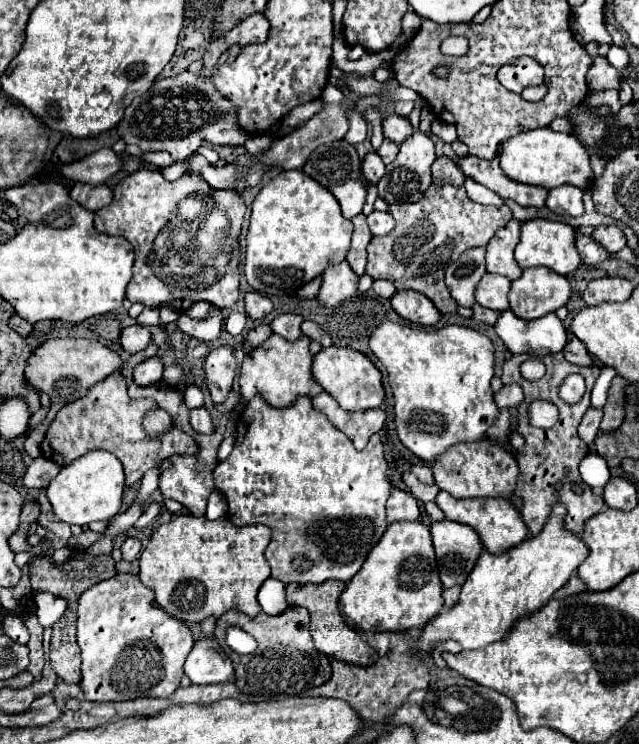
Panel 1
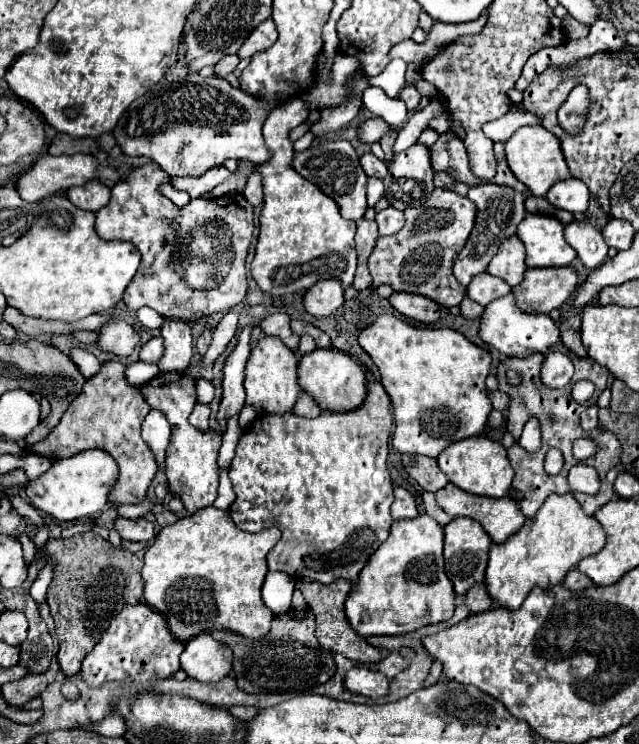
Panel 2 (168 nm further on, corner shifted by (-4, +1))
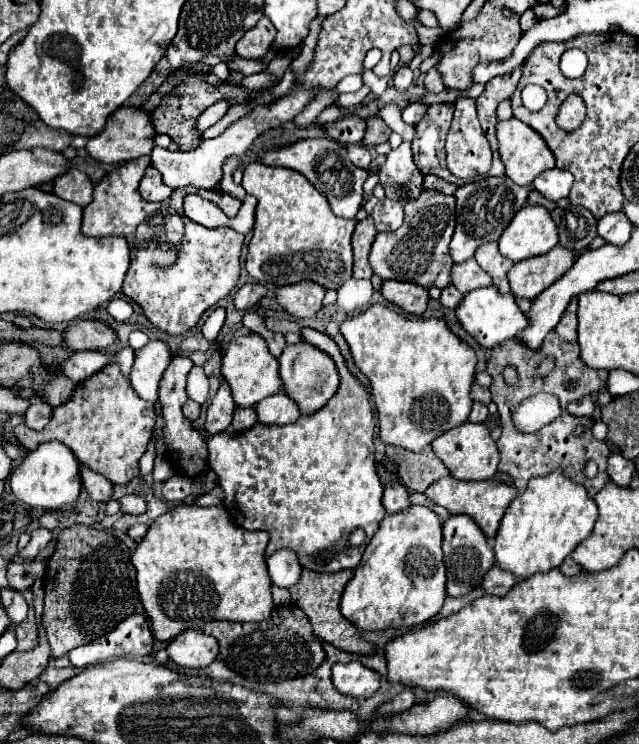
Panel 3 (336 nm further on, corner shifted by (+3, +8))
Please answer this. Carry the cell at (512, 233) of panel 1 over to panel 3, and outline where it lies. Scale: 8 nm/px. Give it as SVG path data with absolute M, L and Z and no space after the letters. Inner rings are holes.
M484 243L482 247L478 247L474 259L478 261L478 265L492 275L494 285L498 287L500 293L508 293L508 279L506 273L510 271L510 267L514 265L510 259L504 259L504 255L500 255L498 251L498 243Z

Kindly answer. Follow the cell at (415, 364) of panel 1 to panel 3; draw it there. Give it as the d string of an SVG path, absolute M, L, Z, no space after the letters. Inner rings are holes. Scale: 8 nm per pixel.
M370 305L356 317L346 319L340 325L340 333L346 337L356 365L370 381L370 393L380 421L378 429L386 445L422 451L442 433L468 421L472 411L470 387L474 383L476 353L466 341L456 337L442 319L404 317L386 305Z

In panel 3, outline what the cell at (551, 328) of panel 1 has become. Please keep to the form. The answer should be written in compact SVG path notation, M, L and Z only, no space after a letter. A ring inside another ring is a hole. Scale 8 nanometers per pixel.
M482 287L476 291L470 291L464 295L464 299L460 301L458 309L456 309L456 317L460 321L460 325L484 347L492 349L496 345L502 345L508 339L516 339L526 327L528 327L528 317L520 311L520 307L516 305L516 299L512 293L508 295L500 295L496 291L496 287Z

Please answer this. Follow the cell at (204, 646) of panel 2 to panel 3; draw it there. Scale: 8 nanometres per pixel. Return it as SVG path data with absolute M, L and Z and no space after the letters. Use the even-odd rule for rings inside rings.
M188 629L170 641L166 651L170 661L174 661L176 665L200 671L206 669L216 659L220 645L216 637Z

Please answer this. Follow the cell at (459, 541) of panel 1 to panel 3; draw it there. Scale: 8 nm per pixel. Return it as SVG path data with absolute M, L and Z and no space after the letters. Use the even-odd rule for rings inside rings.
M450 515L450 519L442 527L442 533L444 533L444 545L442 545L444 565L448 577L446 589L450 597L460 597L480 585L484 573L494 565L494 553L480 527L468 515Z

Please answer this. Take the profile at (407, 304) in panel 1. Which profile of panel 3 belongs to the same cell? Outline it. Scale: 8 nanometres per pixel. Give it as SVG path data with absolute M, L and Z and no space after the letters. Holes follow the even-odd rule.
M384 281L380 291L386 297L386 301L398 305L400 309L412 315L422 315L430 301L428 291L424 287L406 281Z

